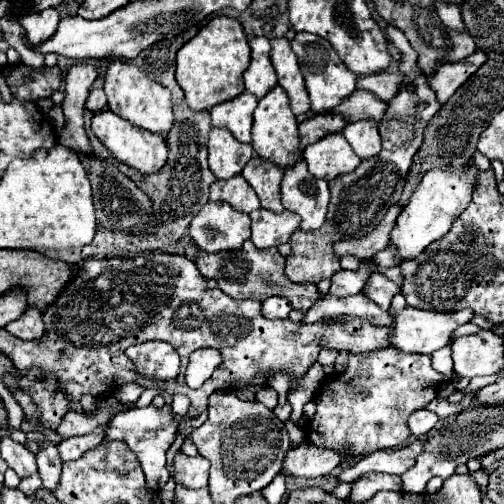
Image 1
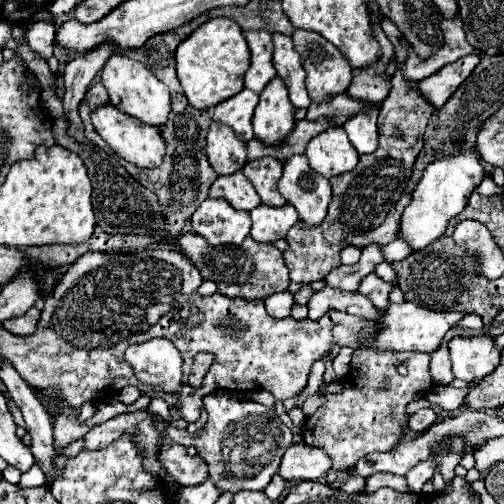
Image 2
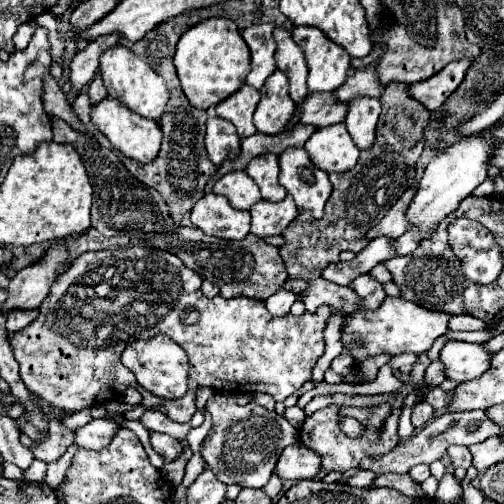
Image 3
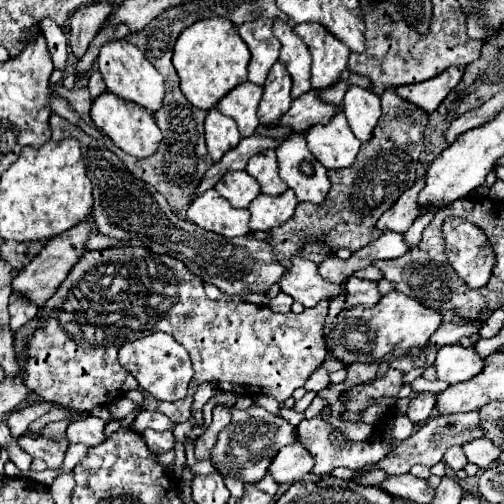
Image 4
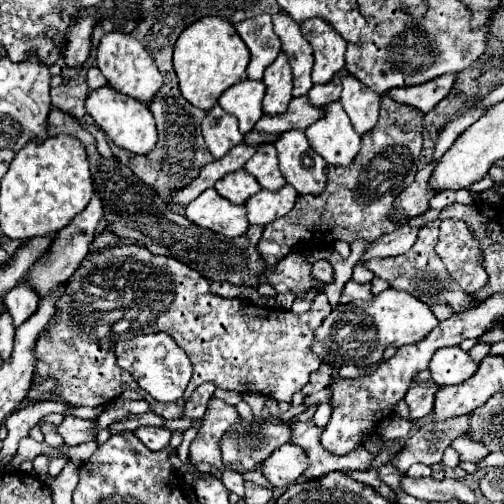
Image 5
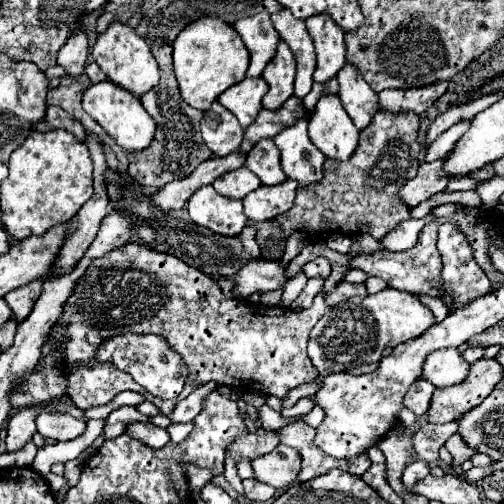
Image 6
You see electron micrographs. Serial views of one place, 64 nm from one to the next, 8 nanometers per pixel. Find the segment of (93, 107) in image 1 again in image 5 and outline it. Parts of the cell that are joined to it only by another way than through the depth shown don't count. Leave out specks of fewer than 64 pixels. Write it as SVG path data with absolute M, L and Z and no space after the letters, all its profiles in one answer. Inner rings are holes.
M90 68L88 70L88 80L86 82L88 82L90 90L96 90L100 86L106 86L106 80L104 80L104 76L102 76L102 72L98 68Z

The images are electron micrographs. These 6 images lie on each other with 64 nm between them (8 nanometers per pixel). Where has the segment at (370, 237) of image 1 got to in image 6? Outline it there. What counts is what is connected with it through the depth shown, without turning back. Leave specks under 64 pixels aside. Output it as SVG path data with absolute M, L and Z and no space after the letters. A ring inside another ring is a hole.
M434 160L434 162L426 162L418 168L416 178L408 180L402 188L400 188L400 198L408 208L418 206L420 202L428 200L430 196L446 190L446 182L450 178L440 176L440 168L442 168L444 160Z

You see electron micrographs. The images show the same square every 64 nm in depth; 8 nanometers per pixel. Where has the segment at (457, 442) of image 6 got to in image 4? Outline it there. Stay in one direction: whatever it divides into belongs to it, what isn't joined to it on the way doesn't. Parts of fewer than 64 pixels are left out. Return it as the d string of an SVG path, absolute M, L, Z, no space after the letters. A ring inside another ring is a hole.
M480 438L480 440L474 440L474 442L468 442L462 446L468 460L472 464L476 464L478 468L486 470L488 464L494 464L498 460L498 456L502 454L502 450L498 446L492 444L492 440L488 438Z

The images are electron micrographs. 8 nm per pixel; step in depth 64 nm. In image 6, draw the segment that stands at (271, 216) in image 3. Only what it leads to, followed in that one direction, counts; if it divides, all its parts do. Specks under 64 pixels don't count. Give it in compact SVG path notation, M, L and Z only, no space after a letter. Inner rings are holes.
M286 180L278 186L260 186L256 192L244 198L244 214L252 222L274 220L292 208L296 188L298 184L294 180Z

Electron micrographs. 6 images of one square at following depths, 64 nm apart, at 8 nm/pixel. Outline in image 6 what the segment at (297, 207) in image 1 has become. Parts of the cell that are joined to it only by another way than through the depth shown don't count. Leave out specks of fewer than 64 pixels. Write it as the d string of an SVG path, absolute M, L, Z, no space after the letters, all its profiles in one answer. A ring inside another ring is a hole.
M298 120L294 126L284 128L274 136L274 144L280 150L282 170L290 180L296 180L298 186L310 186L322 180L326 156L310 142L306 120Z

